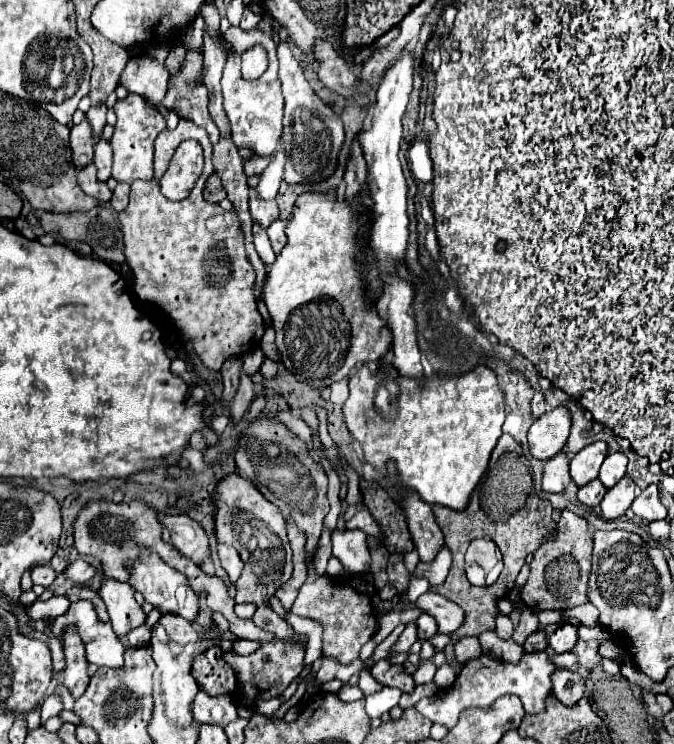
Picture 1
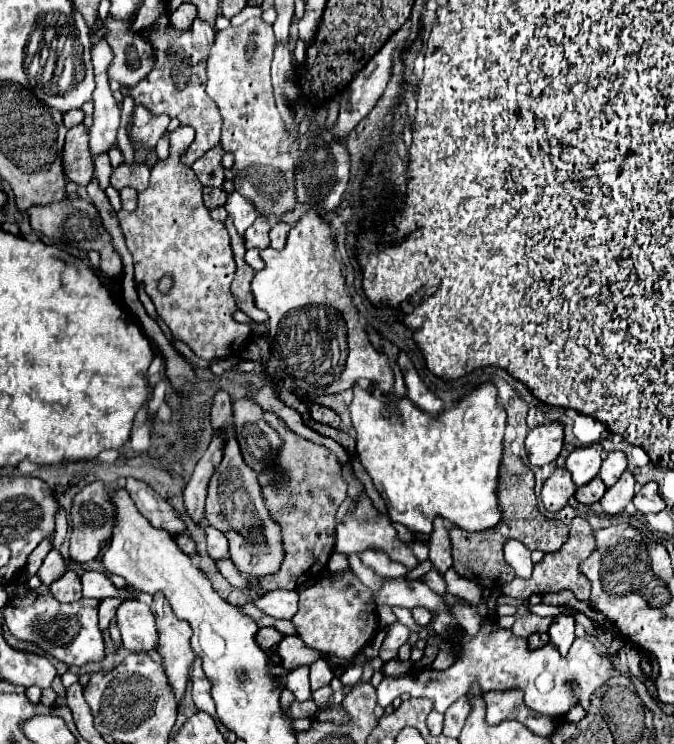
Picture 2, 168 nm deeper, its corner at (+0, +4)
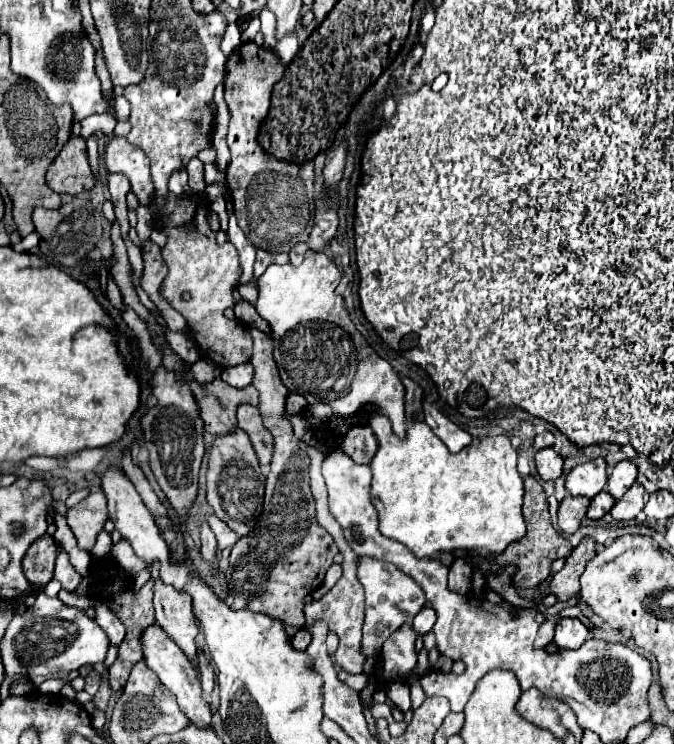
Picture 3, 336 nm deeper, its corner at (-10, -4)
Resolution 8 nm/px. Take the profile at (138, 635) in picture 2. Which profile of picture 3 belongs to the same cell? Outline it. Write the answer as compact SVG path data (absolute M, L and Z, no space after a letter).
M151 626L143 632L143 656L145 656L147 666L151 666L151 670L155 670L159 680L177 696L179 708L189 718L189 722L199 728L209 728L211 726L211 708L201 690L199 670L193 666L193 662L189 662L189 658L183 654L183 650L159 626Z

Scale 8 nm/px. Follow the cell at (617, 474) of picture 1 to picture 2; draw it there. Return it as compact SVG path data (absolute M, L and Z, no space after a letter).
M615 450L615 452L609 452L609 454L607 454L607 458L603 460L603 466L601 466L599 476L603 478L605 486L609 488L609 486L613 486L613 484L621 478L621 474L625 472L625 468L627 468L625 452Z

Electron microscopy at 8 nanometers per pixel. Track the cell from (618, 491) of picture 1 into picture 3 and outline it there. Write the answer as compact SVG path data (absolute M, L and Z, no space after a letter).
M635 482L635 484L625 492L625 496L615 502L615 506L611 508L611 516L613 516L615 520L623 520L623 522L633 520L633 518L643 510L643 504L645 504L645 502L643 502L643 494L645 494L643 486L641 486L639 482Z

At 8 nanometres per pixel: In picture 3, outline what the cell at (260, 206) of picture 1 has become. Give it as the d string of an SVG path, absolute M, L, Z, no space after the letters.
M257 250L257 260L255 260L255 278L259 278L269 264L287 264L289 256L287 254L273 254L267 250Z

